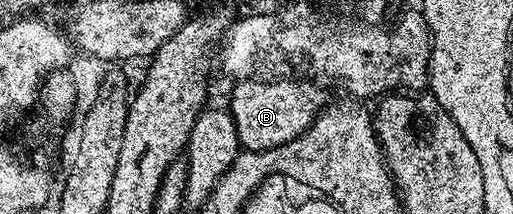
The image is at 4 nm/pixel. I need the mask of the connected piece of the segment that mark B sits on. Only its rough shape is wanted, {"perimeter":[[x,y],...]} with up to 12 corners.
{"perimeter":[[239,81],[241,149],[300,137],[325,107],[319,83]]}

